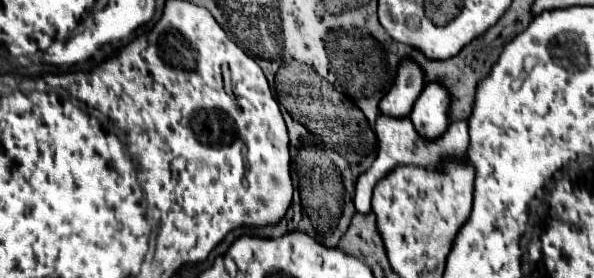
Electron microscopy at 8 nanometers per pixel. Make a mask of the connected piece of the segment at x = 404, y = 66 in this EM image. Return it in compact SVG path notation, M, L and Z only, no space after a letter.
M404 58L398 66L398 74L392 88L380 100L380 112L388 116L408 116L422 88L424 70L412 58Z

